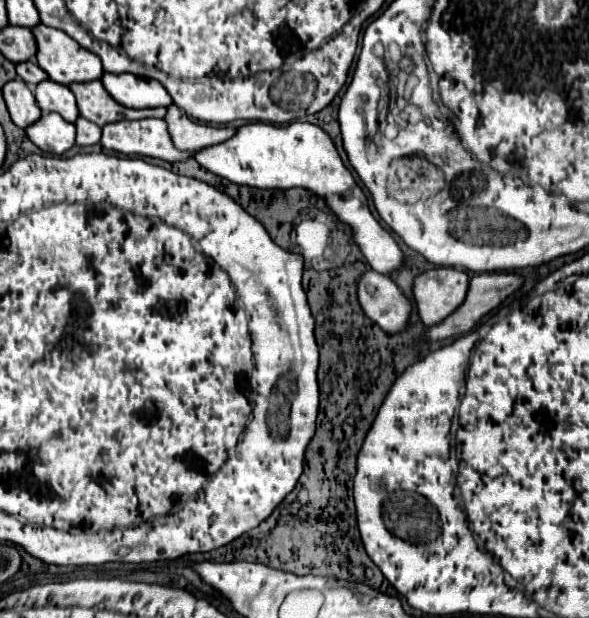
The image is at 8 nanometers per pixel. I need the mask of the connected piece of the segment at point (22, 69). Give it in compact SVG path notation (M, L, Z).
M26 60L26 62L16 64L16 72L18 72L18 76L20 76L26 84L30 84L30 86L34 86L34 84L38 84L38 82L42 82L42 80L48 78L34 60Z

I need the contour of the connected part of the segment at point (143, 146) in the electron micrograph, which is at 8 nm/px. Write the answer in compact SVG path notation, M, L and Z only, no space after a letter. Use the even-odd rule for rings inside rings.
M144 118L144 120L118 120L102 128L100 144L108 150L122 154L138 154L160 158L166 162L180 162L192 156L190 152L176 150L164 120Z

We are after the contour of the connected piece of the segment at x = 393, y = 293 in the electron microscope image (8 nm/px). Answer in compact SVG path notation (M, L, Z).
M366 270L358 280L358 302L382 330L398 332L406 328L412 306L390 276Z

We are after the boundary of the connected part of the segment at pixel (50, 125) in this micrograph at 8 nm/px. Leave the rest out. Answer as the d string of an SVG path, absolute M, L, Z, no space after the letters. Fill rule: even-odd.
M50 112L30 124L26 128L26 134L40 150L50 154L64 154L74 146L76 130L72 122L66 122L62 116Z

